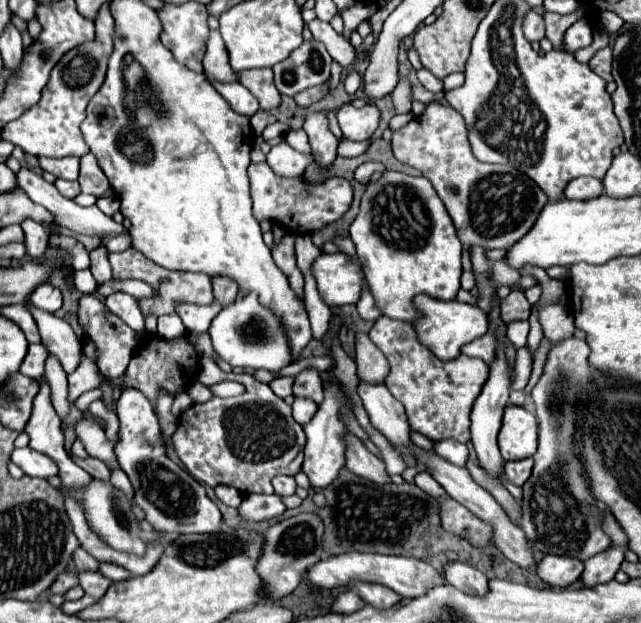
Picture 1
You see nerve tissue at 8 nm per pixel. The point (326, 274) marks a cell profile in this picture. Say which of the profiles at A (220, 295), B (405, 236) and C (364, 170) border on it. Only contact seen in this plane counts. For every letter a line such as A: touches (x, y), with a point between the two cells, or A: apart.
A: apart
B: touches (363, 270)
C: apart

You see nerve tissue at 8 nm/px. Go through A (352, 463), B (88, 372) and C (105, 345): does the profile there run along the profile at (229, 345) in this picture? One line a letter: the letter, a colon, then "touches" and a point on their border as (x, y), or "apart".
A: apart
B: apart
C: apart

